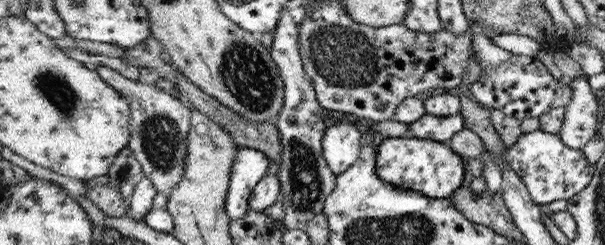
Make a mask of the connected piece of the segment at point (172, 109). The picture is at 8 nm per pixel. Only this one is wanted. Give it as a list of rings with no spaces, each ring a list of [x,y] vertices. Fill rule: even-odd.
[[[100,66],[100,75],[132,102],[131,147],[136,157],[144,165],[144,175],[150,177],[158,191],[170,195],[186,175],[188,167],[188,151],[191,143],[194,108],[178,93],[167,93],[156,85],[146,85],[143,81],[134,81],[122,72],[110,67]]]

